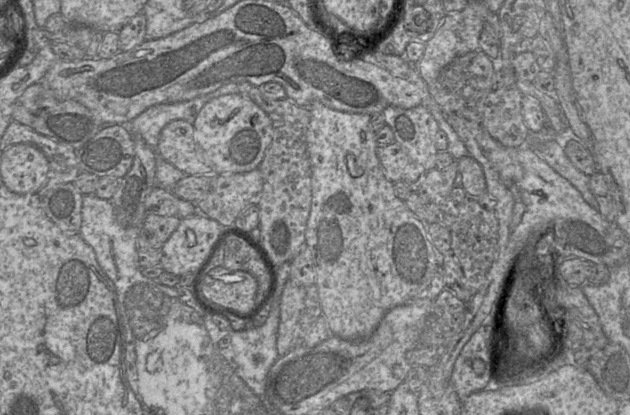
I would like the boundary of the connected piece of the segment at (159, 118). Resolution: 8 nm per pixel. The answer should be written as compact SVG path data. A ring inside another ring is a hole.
M228 83L211 93L189 101L153 105L126 126L132 134L143 138L147 145L157 153L159 136L165 125L179 119L193 124L197 114L207 102L216 97L234 93L240 93L239 86L236 83Z

